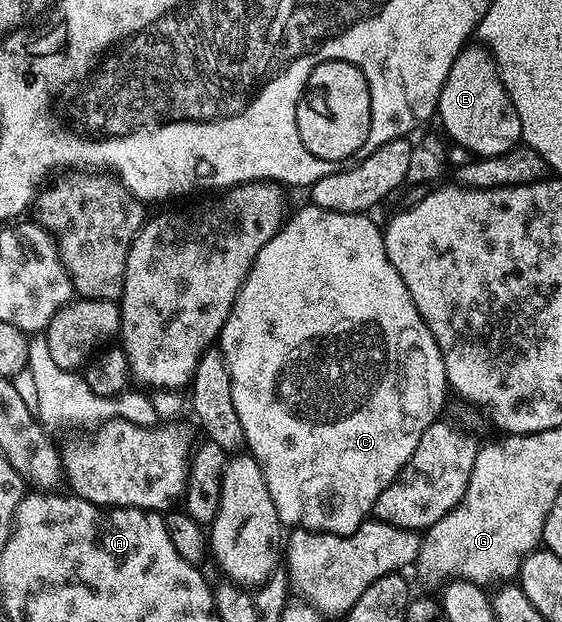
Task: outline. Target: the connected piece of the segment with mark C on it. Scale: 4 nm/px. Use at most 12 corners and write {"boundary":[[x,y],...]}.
{"boundary":[[305,203],[219,352],[282,526],[346,537],[438,420],[382,226]]}

